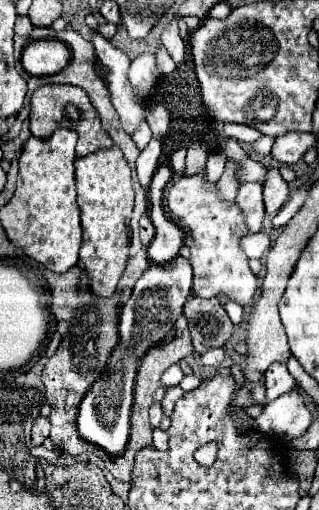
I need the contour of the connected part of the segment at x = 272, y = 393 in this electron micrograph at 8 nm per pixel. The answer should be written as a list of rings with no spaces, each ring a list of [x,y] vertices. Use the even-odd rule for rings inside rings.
[[[273,364],[265,372],[265,390],[267,390],[267,402],[279,398],[281,394],[289,392],[295,386],[293,376],[289,374],[285,364]]]

